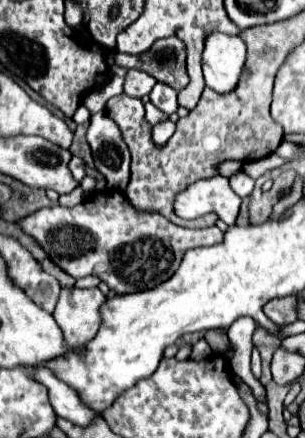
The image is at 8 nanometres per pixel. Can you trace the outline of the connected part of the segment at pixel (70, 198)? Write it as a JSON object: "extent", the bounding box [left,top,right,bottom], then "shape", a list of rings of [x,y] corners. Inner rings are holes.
{"extent":[58,185,84,207],"shape":[[[79,185],[71,193],[60,195],[58,201],[63,207],[74,207],[75,205],[78,205],[84,201],[84,191]]]}

